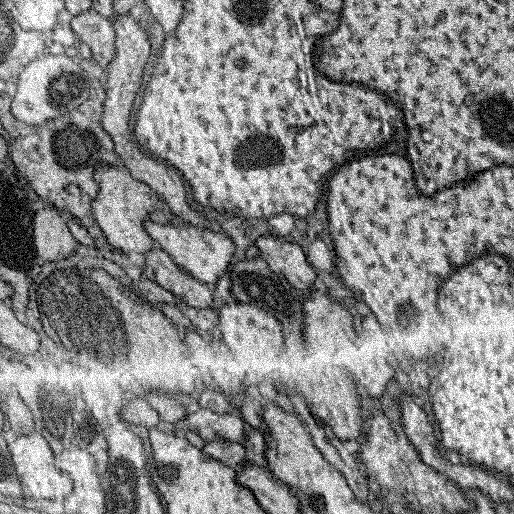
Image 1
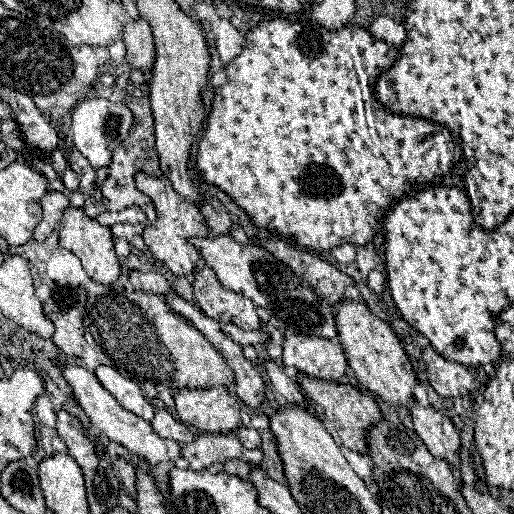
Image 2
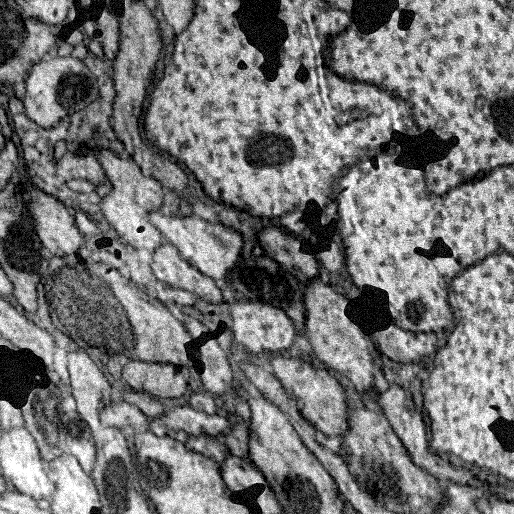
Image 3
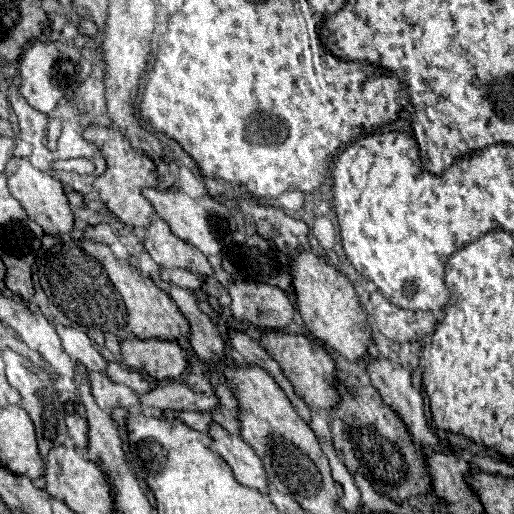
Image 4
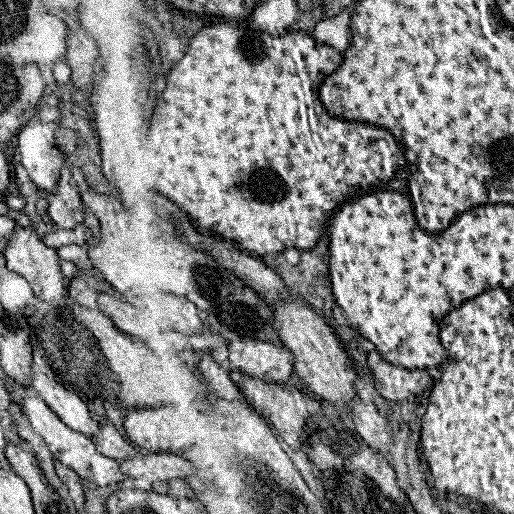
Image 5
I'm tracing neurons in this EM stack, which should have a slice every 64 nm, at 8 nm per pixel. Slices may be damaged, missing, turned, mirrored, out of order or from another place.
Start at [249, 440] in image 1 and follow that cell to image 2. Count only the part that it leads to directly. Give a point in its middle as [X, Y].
[272, 466]

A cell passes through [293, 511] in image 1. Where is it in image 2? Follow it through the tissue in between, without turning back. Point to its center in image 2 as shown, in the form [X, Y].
[276, 498]

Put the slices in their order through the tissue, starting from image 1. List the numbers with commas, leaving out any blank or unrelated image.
1, 3, 4, 2, 5

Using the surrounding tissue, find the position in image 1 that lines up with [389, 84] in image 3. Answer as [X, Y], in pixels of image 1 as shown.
[379, 85]

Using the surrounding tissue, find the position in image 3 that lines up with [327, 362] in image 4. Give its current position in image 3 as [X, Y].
[330, 383]

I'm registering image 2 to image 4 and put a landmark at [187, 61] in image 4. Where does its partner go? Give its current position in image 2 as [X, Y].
[239, 115]

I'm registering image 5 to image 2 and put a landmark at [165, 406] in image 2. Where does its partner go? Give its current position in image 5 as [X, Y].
[113, 427]

